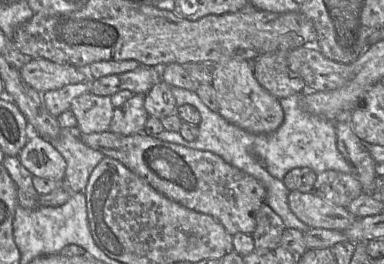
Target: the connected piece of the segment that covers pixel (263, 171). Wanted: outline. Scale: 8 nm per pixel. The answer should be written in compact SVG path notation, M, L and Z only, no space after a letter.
M171 87L171 90L177 107L189 104L199 111L201 121L197 125L198 136L195 140L188 141L179 132L164 130L155 137L165 142L215 153L225 162L256 178L266 189L265 203L282 219L285 228L302 232L309 229L295 216L288 205L289 190L282 180L290 170L307 167L317 174L327 170L350 173L350 167L337 147L333 121L307 112L302 107L303 94L293 94L279 99L284 112L284 121L276 131L254 134L228 122L218 112L209 109L196 92L180 87Z

